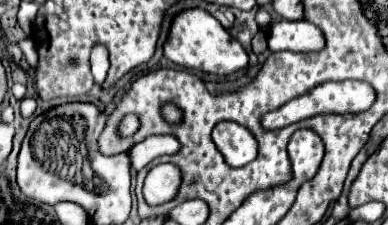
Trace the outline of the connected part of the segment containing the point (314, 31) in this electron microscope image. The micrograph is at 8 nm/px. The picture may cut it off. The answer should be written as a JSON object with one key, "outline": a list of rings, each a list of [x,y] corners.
{"outline":[[[278,21],[270,25],[270,51],[320,51],[326,39],[320,27],[310,21]]]}

